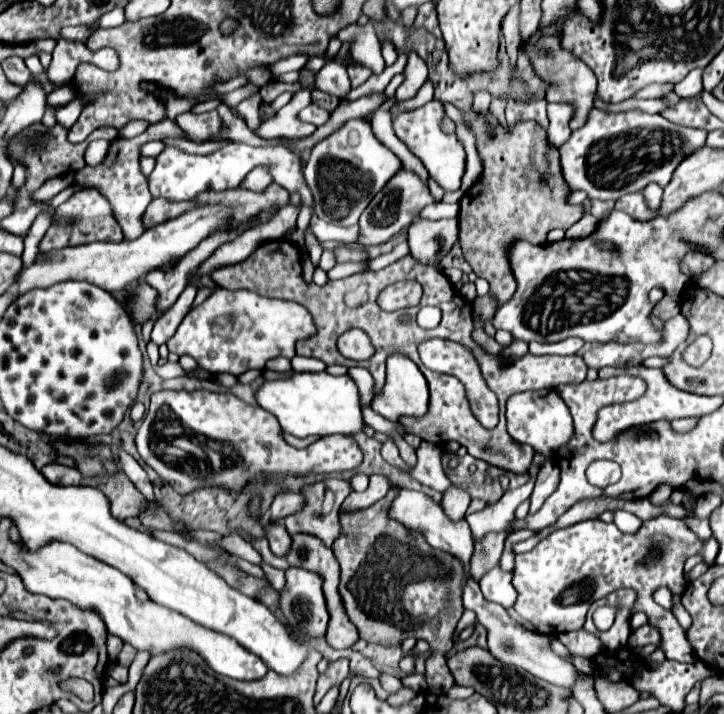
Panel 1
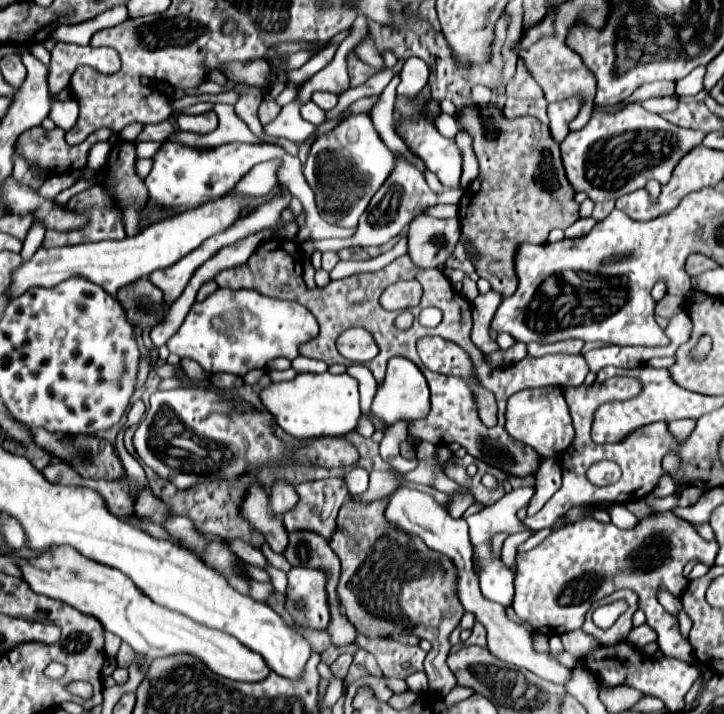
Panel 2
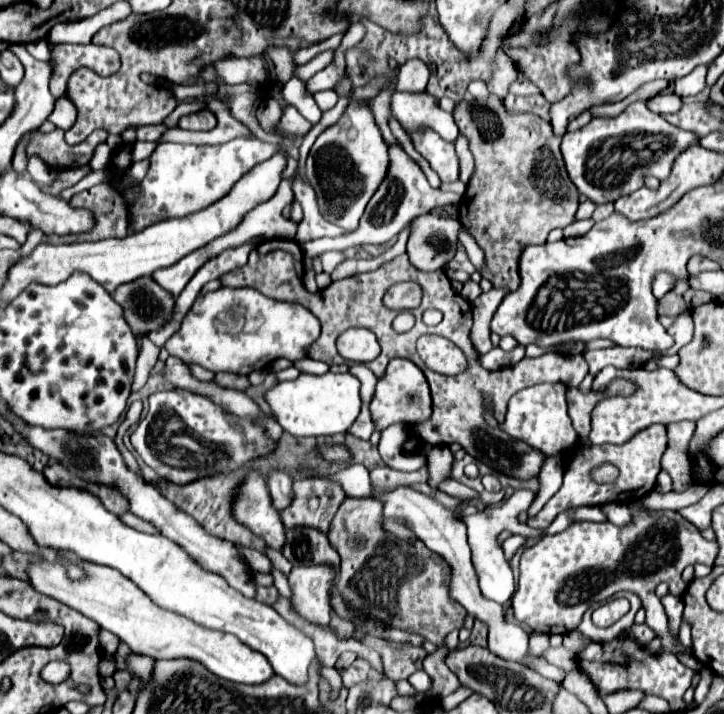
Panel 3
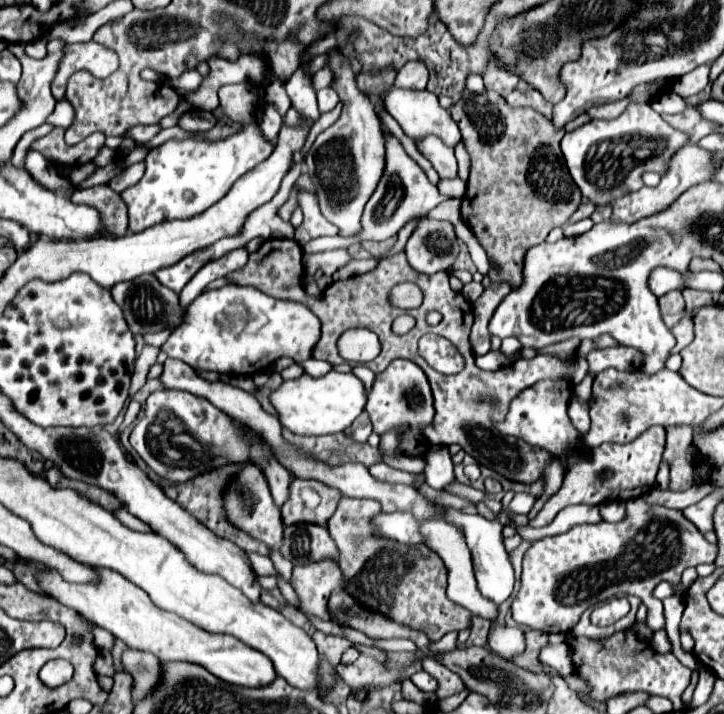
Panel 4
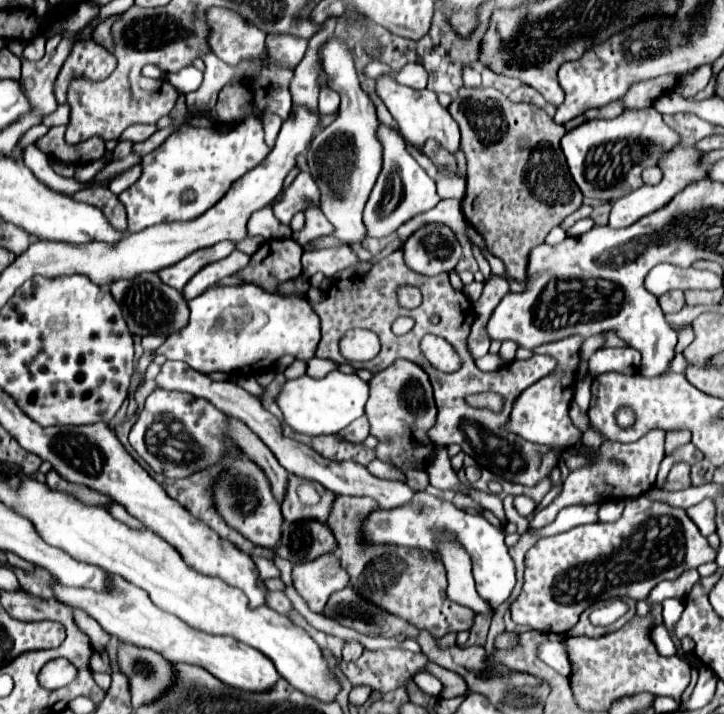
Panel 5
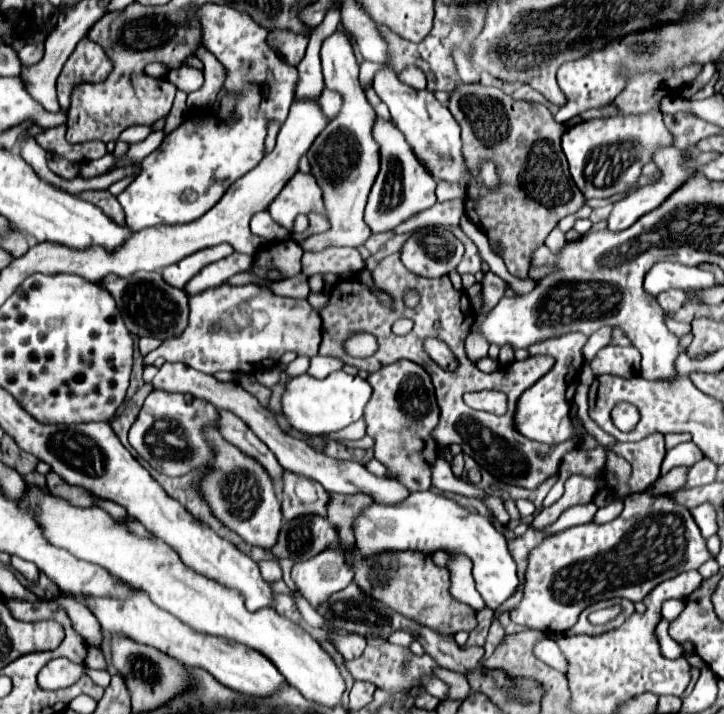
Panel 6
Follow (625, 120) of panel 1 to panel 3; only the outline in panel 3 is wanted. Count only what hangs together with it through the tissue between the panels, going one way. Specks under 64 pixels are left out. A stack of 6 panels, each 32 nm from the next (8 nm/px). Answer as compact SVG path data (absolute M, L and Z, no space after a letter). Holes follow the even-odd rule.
M634 102L614 118L592 118L584 128L568 132L562 138L562 156L578 192L594 204L604 204L642 188L646 176L666 180L674 160L692 144L698 144L694 132L680 130L650 112L644 102Z

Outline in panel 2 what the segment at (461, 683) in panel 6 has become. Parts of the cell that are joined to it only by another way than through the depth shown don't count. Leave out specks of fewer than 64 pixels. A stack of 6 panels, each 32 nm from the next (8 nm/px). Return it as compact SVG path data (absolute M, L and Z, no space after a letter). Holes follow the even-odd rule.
M376 500L372 504L356 504L346 502L338 512L338 530L336 536L330 542L330 548L336 552L336 556L342 562L342 574L338 582L338 596L344 606L344 612L348 620L356 626L358 634L368 638L392 638L398 632L418 632L420 638L426 638L432 644L432 656L424 660L428 686L432 694L446 696L454 686L456 678L452 676L450 668L446 666L446 656L452 648L448 636L458 626L464 608L456 596L456 582L458 582L458 570L456 564L436 552L430 550L424 540L418 536L412 536L408 532L400 532L402 528L394 522L388 522L384 516L384 510L388 506L388 500Z

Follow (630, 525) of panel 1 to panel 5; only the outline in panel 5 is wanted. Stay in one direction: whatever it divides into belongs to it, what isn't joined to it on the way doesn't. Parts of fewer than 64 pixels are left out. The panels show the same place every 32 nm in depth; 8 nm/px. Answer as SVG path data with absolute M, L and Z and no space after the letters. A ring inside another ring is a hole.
M608 500L600 504L600 522L616 522L624 512L624 500Z

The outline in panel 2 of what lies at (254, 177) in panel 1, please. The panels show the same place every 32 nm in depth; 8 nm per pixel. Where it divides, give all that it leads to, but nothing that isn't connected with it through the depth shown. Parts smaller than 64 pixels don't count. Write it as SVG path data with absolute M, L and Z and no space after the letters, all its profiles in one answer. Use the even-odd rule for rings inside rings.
M266 162L266 164L258 164L254 166L244 180L240 180L240 184L234 188L238 194L254 194L254 196L264 196L270 192L270 188L276 186L276 168L278 162Z

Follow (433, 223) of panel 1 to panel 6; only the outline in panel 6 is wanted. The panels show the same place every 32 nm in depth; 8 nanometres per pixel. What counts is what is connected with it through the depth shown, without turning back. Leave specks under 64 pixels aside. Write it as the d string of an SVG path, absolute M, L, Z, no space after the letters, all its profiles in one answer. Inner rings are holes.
M440 226L420 228L410 234L402 246L404 266L424 278L450 274L462 260L464 246L460 240Z

